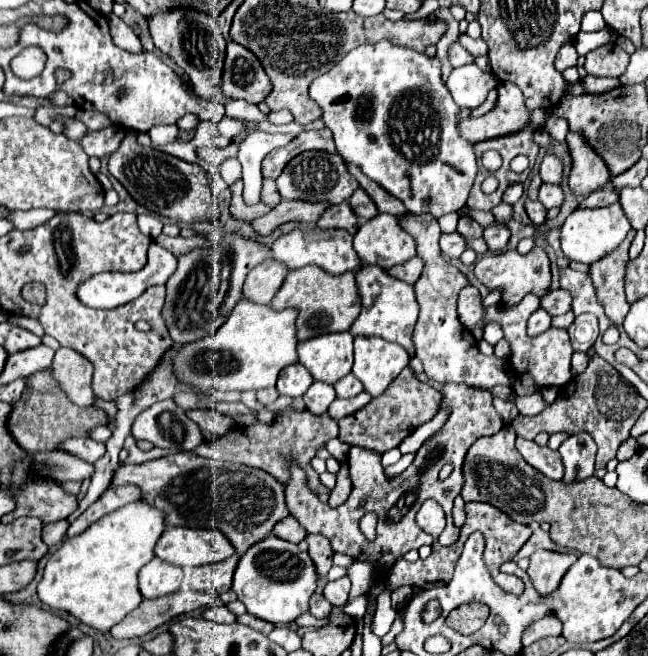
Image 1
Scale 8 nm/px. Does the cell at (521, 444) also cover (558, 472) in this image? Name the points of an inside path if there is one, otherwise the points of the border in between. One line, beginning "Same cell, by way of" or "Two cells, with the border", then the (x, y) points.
Same cell, by way of (549, 472)

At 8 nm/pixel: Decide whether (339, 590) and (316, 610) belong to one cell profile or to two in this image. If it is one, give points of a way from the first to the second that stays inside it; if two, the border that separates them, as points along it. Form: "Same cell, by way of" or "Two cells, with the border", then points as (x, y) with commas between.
Two cells, with the border (324, 584), (324, 598), (326, 598), (326, 600), (329, 600), (335, 607)

